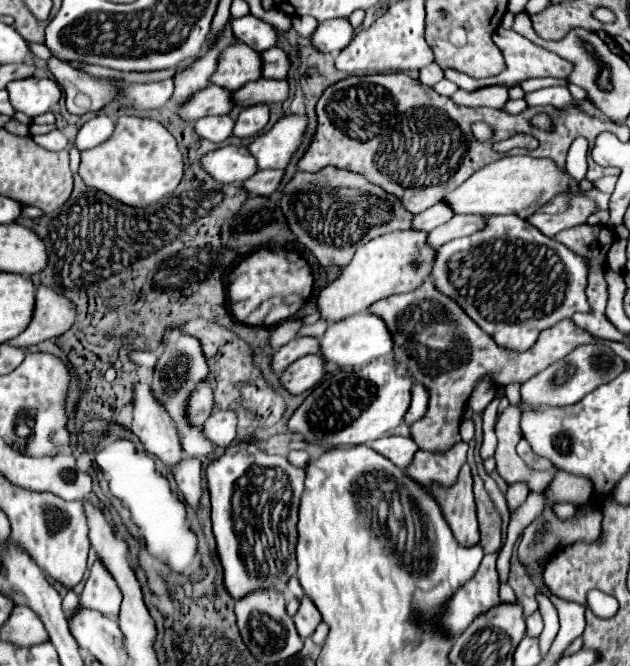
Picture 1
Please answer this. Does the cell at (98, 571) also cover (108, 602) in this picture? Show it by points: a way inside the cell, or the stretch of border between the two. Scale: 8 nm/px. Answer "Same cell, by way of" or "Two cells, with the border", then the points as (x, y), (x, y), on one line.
Same cell, by way of (101, 587)

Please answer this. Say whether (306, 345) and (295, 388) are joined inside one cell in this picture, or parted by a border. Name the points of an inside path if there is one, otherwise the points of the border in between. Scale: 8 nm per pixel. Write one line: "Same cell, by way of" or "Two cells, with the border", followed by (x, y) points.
Two cells, with the border (279, 375), (296, 360), (302, 358), (302, 356), (320, 353)

